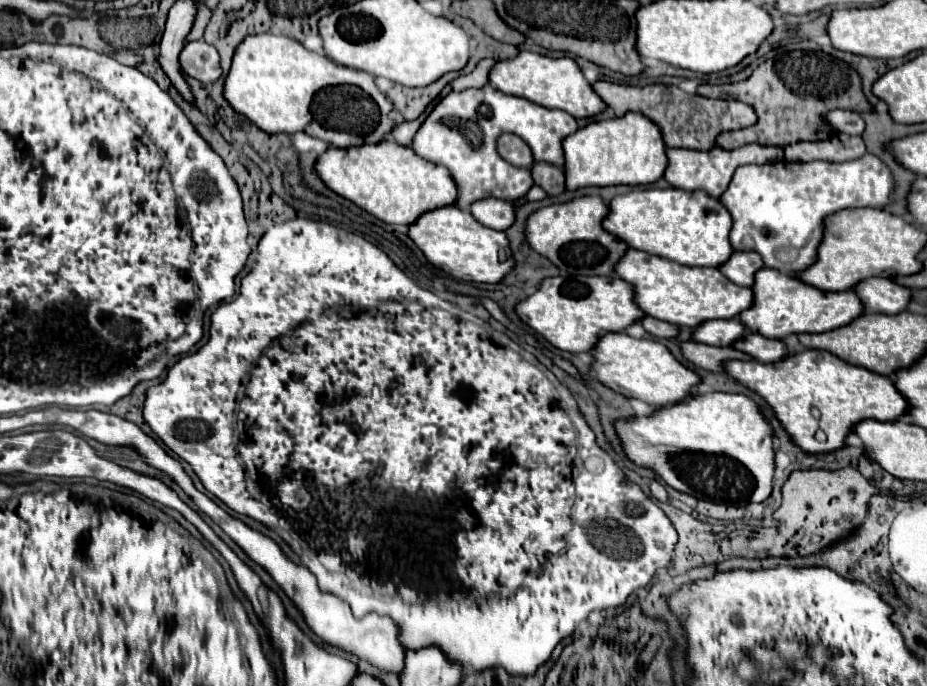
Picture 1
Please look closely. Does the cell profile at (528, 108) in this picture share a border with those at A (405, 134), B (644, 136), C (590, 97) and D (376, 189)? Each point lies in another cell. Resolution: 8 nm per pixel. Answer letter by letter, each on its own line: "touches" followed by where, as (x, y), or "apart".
A: touches (416, 133)
B: touches (563, 148)
C: touches (532, 102)
D: touches (443, 166)

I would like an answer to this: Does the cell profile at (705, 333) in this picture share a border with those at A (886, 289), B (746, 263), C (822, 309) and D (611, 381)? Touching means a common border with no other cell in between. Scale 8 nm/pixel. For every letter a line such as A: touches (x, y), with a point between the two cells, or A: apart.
A: apart
B: apart
C: touches (742, 323)
D: apart

